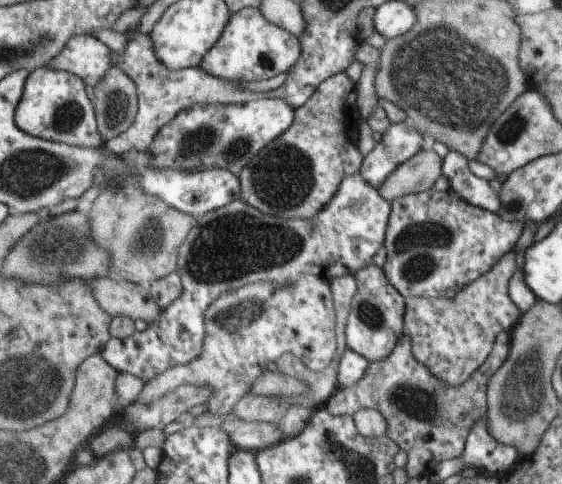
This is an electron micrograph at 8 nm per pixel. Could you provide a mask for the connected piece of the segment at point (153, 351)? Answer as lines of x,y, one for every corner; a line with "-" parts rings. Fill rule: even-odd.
355,173
342,181
338,194
325,207
321,207
316,215
308,219
285,219
263,214
253,207
247,206
242,199
222,209
199,216
199,225
191,229
191,233
181,251
179,251
178,271
183,275
183,295
173,305
163,311
164,320
153,323
147,331
137,331
135,335
125,339
112,337
101,350
103,357
118,373
131,373
145,381
145,385
154,383
159,375
173,367
187,365
199,359
205,347
207,331
205,315
211,303
230,290
247,287
250,283
273,281
281,287
285,283
291,285
295,277
310,273
324,281
333,281
339,277
354,277
357,271
371,265
375,253
384,245
386,227
389,224
390,202
382,199
362,177

